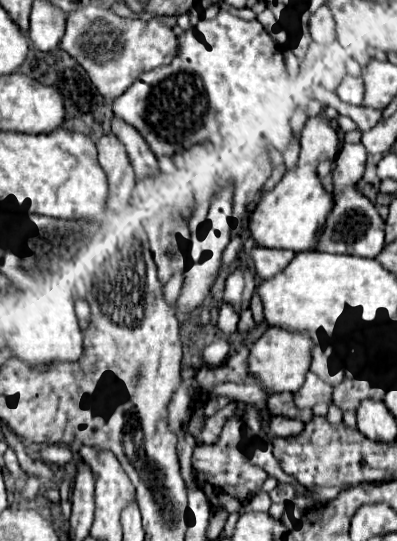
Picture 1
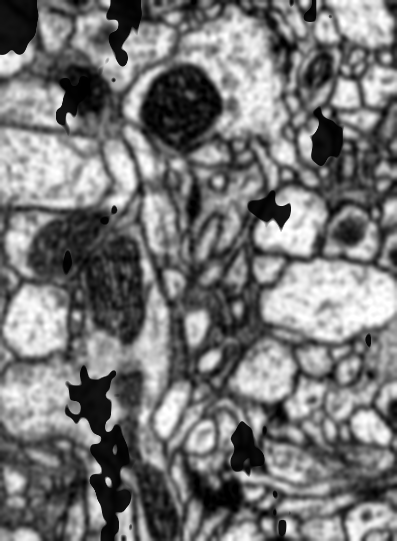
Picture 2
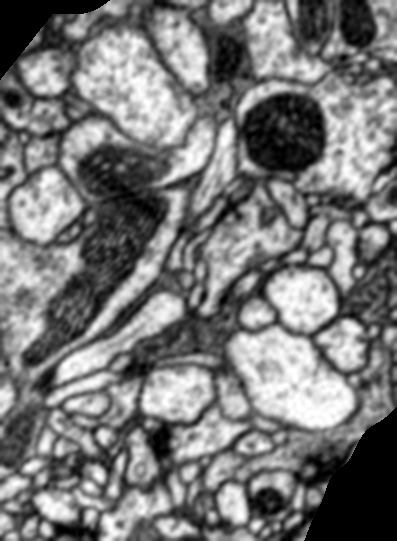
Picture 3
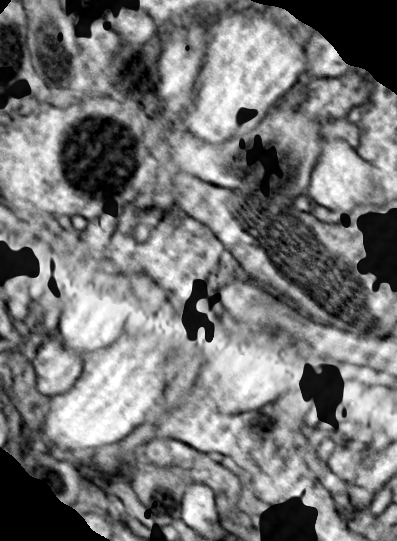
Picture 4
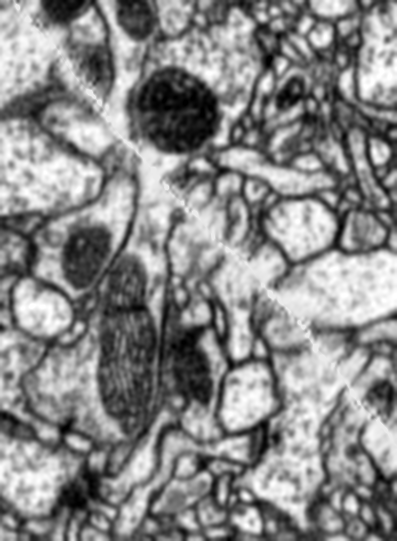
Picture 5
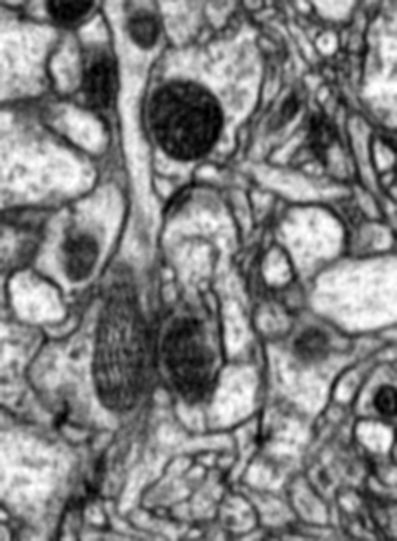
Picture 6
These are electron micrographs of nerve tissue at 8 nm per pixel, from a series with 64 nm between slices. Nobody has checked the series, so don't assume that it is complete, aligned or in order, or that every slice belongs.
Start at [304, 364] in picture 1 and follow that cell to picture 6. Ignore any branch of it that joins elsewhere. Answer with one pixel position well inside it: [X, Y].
[234, 397]

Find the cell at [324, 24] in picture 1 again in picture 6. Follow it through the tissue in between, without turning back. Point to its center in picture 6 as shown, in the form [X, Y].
[327, 43]

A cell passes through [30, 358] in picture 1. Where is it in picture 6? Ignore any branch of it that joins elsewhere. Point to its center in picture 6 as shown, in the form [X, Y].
[35, 300]

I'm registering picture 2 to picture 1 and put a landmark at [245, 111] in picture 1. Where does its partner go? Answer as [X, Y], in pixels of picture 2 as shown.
[249, 104]

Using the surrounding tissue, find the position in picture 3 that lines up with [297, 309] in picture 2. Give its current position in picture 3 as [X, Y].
[252, 362]

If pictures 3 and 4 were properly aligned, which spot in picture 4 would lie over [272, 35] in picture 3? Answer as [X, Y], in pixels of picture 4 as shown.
[92, 54]

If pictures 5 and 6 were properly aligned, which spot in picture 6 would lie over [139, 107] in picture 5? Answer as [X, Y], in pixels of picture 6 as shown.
[145, 113]

